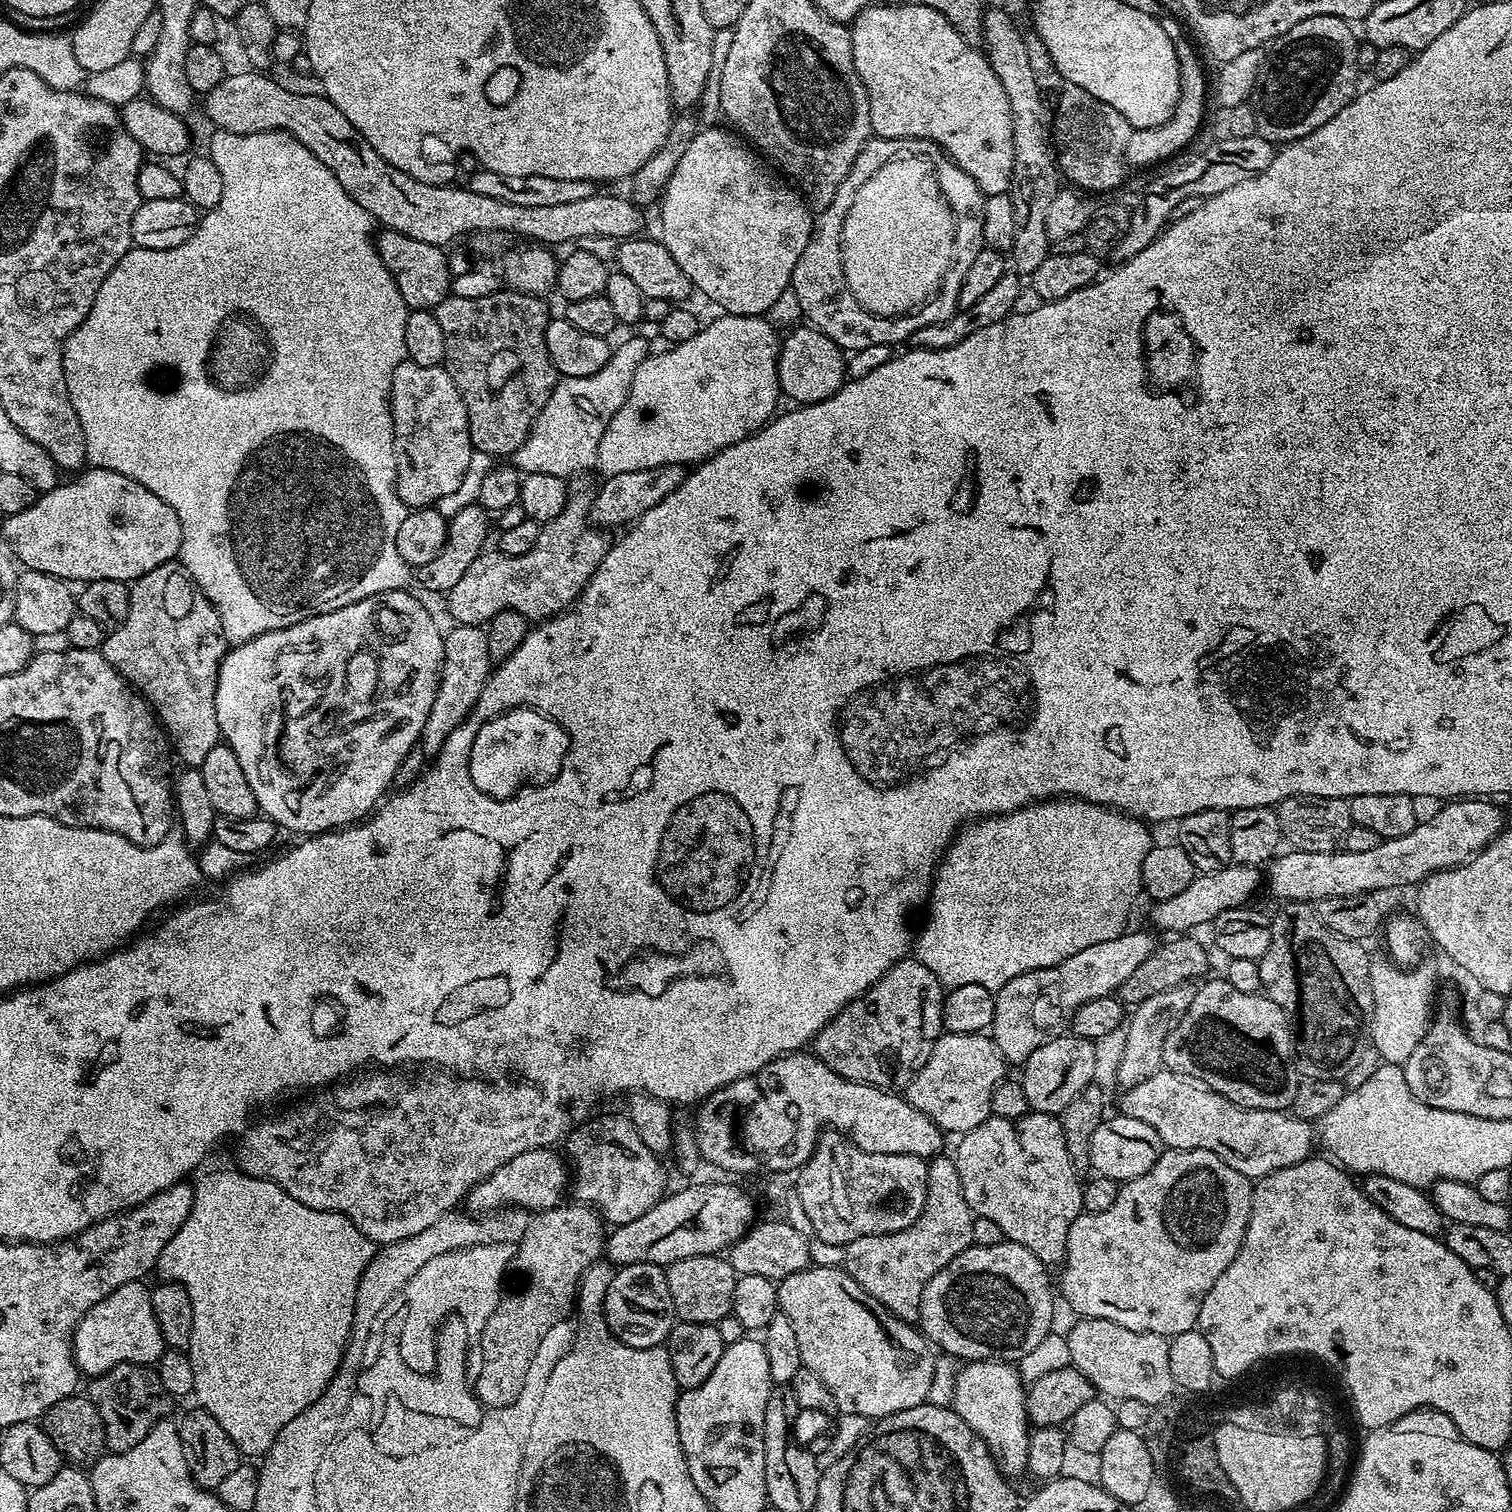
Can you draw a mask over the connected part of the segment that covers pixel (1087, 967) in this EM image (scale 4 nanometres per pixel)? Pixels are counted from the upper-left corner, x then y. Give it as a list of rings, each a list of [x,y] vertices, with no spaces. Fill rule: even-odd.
[[[1126,930],[1118,938],[1110,938],[1110,942],[1097,942],[1094,946],[1086,946],[1086,950],[1078,950],[1078,954],[1070,954],[1070,958],[1049,968],[1018,974],[1018,978],[1010,978],[1006,986],[995,989],[996,1005],[990,1035],[996,1043],[996,1049],[1003,1054],[1009,1065],[1023,1065],[1024,1060],[1030,1058],[1034,1050],[1038,1050],[1038,1046],[1052,1039],[1063,1029],[1060,1028],[1063,1024],[1065,1027],[1066,1022],[1071,1021],[1073,1012],[1080,1004],[1119,993],[1122,982],[1126,982],[1126,978],[1130,978],[1130,974],[1134,974],[1134,970],[1138,970],[1138,966],[1142,966],[1142,962],[1146,962],[1146,958],[1150,958],[1150,954],[1158,947],[1158,940],[1151,936],[1151,931],[1132,931]]]

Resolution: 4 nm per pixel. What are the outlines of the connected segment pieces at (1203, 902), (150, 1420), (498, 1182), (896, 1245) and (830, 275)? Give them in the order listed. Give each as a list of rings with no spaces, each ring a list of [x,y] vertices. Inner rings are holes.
[[[1231,863],[1222,870],[1201,872],[1192,881],[1186,890],[1174,894],[1174,898],[1155,901],[1152,907],[1153,929],[1161,928],[1164,934],[1188,934],[1191,928],[1200,928],[1211,925],[1222,910],[1242,908],[1249,903],[1248,900],[1256,892],[1256,887],[1262,884],[1262,872],[1259,867],[1251,864]]]
[[[119,1364],[106,1370],[100,1376],[91,1377],[87,1383],[86,1395],[88,1399],[94,1402],[94,1406],[104,1423],[105,1445],[114,1452],[125,1452],[130,1450],[130,1446],[138,1446],[138,1442],[142,1442],[142,1438],[146,1438],[146,1434],[150,1434],[152,1427],[171,1413],[168,1411],[174,1404],[173,1396],[166,1390],[166,1386],[162,1386],[162,1382],[157,1378],[155,1371],[142,1364]]]
[[[535,1148],[526,1150],[526,1154],[518,1154],[518,1158],[510,1158],[506,1166],[498,1166],[494,1174],[490,1174],[468,1191],[467,1211],[472,1214],[491,1214],[511,1206],[535,1214],[546,1208],[557,1207],[565,1199],[564,1188],[566,1192],[570,1184],[569,1165],[565,1157],[557,1152],[552,1148]]]
[[[948,1154],[931,1157],[926,1170],[928,1193],[922,1214],[910,1226],[890,1234],[854,1238],[854,1242],[843,1245],[845,1272],[866,1290],[886,1310],[893,1312],[900,1320],[916,1322],[920,1319],[920,1299],[926,1282],[938,1274],[958,1254],[973,1247],[972,1221],[974,1215],[966,1198],[963,1197],[958,1166]]]
[[[877,135],[869,138],[866,146],[862,146],[858,158],[854,158],[850,174],[842,178],[842,186],[834,190],[830,206],[815,213],[810,242],[806,242],[806,250],[802,250],[802,258],[798,258],[798,266],[794,266],[790,286],[801,303],[803,319],[811,327],[826,334],[826,338],[833,340],[845,353],[864,352],[867,348],[884,348],[887,344],[900,344],[903,340],[905,343],[911,341],[912,335],[922,330],[922,326],[934,326],[938,322],[954,318],[954,314],[960,308],[958,290],[962,290],[962,278],[966,278],[966,270],[970,270],[970,266],[986,246],[982,238],[982,225],[986,214],[983,190],[978,186],[978,182],[974,182],[974,178],[970,178],[970,174],[966,174],[966,170],[962,170],[962,166],[958,166],[948,156],[937,155],[938,158],[932,160],[933,170],[936,172],[941,192],[949,204],[954,222],[952,261],[945,272],[939,291],[927,303],[902,316],[876,316],[867,312],[854,298],[843,274],[843,254],[840,245],[843,223],[846,222],[851,203],[866,180],[871,175],[877,174],[882,166],[905,154],[923,157],[926,152],[924,148],[925,145],[919,140],[891,140]]]

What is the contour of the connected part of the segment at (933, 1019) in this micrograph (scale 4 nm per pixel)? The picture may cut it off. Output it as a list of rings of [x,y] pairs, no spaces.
[[[905,958],[899,960],[870,990],[866,990],[854,1002],[850,1002],[831,1022],[816,1035],[814,1055],[830,1070],[834,1070],[844,1080],[859,1084],[869,1084],[875,1088],[889,1090],[907,1089],[908,1083],[926,1066],[936,1041],[944,1032],[944,998],[946,989],[943,984],[926,970],[921,960]]]

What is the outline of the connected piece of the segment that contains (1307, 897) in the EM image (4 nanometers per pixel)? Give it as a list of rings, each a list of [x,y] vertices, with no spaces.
[[[1452,798],[1439,805],[1440,809],[1429,820],[1421,819],[1402,838],[1381,839],[1378,846],[1360,852],[1298,852],[1284,850],[1267,865],[1266,888],[1280,899],[1280,902],[1315,902],[1322,898],[1334,898],[1334,894],[1362,894],[1363,892],[1383,893],[1383,888],[1404,888],[1407,884],[1419,885],[1430,874],[1443,868],[1457,868],[1480,851],[1506,827],[1504,816],[1488,798]]]

